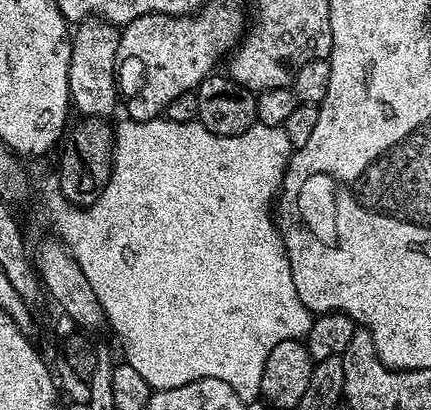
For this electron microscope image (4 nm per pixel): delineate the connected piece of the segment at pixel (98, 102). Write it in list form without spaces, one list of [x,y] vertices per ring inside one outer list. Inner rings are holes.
[[[86,19],[85,21],[79,23],[75,30],[73,31],[71,37],[71,46],[70,46],[70,62],[69,62],[69,92],[71,105],[75,108],[75,111],[83,117],[111,117],[111,113],[118,108],[118,103],[120,96],[117,92],[117,62],[118,62],[118,50],[119,50],[119,29],[108,22],[103,21],[102,19]]]

